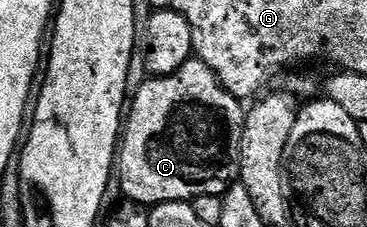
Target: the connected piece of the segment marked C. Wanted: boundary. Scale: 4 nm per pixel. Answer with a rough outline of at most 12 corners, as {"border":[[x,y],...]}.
{"border":[[189,60],[131,95],[118,146],[144,208],[227,194],[246,113]]}

